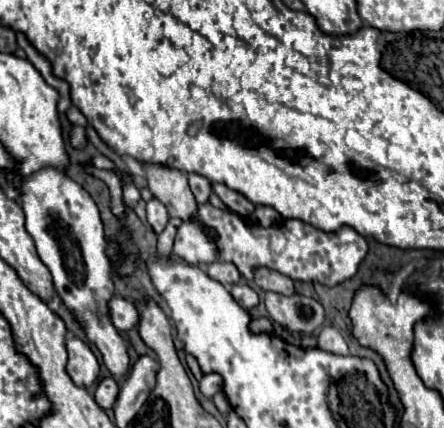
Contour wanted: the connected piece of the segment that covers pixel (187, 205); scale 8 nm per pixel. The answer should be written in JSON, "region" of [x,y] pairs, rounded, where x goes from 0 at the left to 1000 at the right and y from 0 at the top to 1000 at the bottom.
{"region":[[[324,381],[324,400],[333,442],[356,470],[374,479],[383,507],[405,507],[419,516],[441,498],[446,474],[423,437],[419,404],[351,381]]]}

